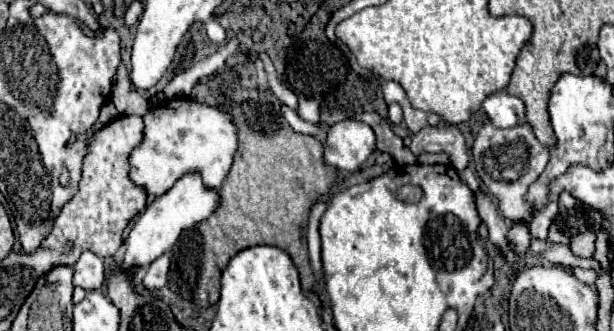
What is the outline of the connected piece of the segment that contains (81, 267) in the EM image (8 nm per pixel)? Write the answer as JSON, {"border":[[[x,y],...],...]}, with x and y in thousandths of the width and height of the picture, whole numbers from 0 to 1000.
{"border":[[[137,761],[127,779],[127,792],[121,798],[121,864],[134,864],[137,876],[153,876],[153,870],[163,870],[166,852],[169,852],[169,792],[166,792],[166,779],[160,779],[150,761]]]}

